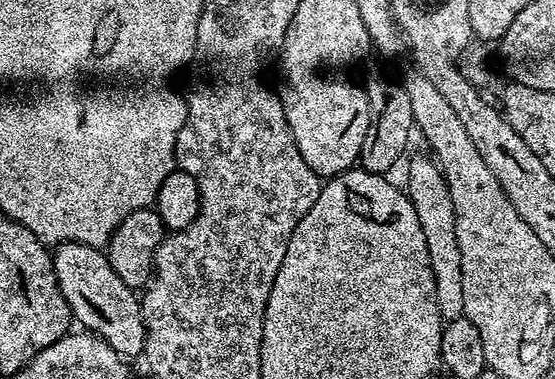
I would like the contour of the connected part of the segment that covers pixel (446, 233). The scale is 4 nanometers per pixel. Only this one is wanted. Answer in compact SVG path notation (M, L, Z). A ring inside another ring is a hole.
M420 155L411 161L404 187L416 209L421 231L428 244L429 262L433 278L436 279L437 305L445 322L454 321L462 316L464 307L463 267L460 265L460 247L456 241L455 211L441 169L433 158L426 157Z

